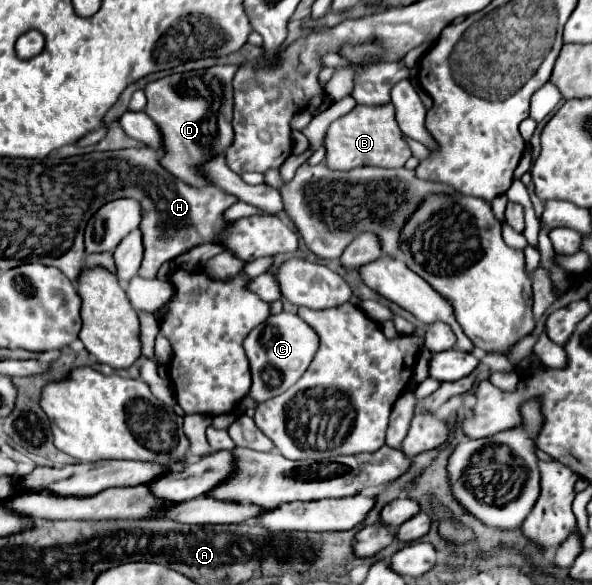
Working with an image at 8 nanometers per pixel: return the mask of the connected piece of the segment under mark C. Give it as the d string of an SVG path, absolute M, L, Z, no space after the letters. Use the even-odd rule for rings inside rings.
M280 312L280 314L272 314L266 322L258 324L244 340L244 350L252 370L250 396L258 402L266 402L288 390L306 372L318 346L320 346L320 338L316 330L312 330L312 326L308 326L298 314Z

